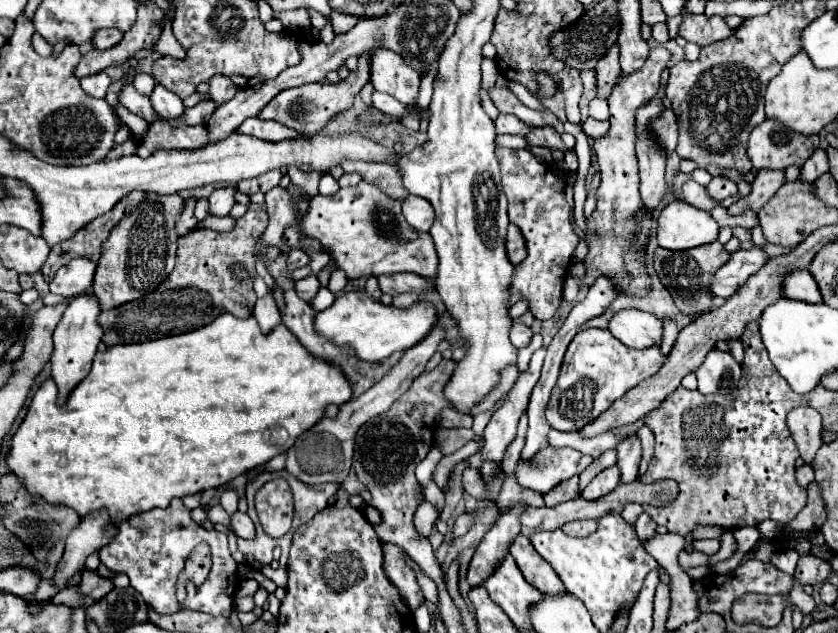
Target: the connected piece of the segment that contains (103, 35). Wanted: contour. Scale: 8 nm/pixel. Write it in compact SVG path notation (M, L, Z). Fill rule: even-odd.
M99 29L95 35L93 35L93 43L97 49L109 49L113 45L117 45L121 41L123 33L119 29Z

